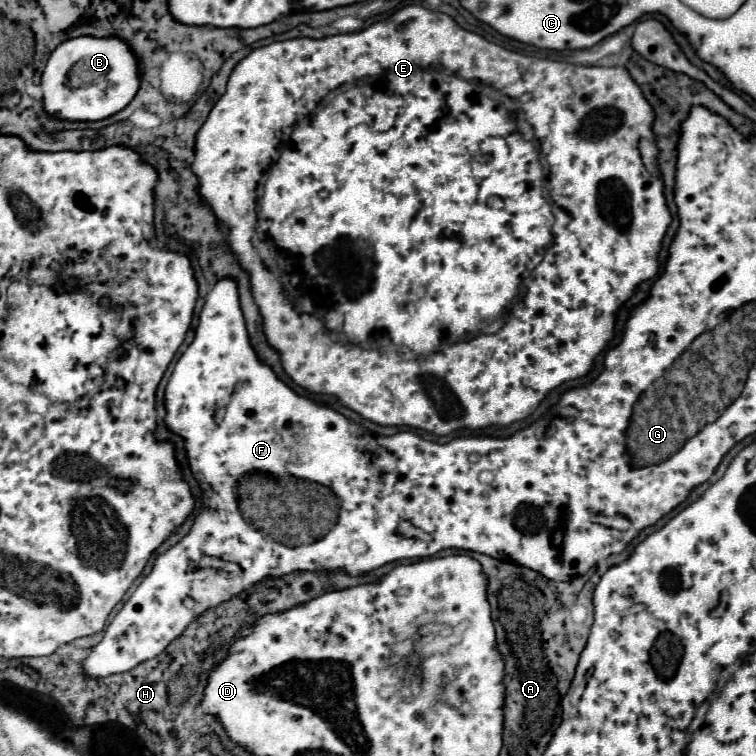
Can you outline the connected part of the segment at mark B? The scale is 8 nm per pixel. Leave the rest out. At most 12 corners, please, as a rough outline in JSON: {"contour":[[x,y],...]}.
{"contour":[[73,38],[41,76],[43,110],[103,120],[137,94],[121,40]]}

